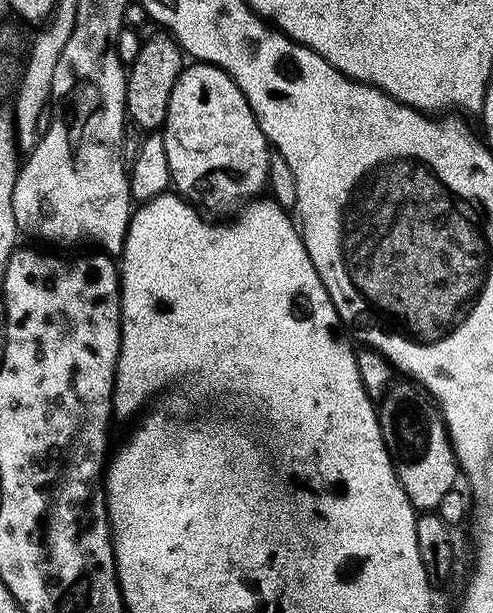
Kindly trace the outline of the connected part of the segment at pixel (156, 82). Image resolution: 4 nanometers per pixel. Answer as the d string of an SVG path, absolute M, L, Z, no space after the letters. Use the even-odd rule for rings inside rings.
M158 33L142 40L139 44L137 61L129 64L131 71L127 75L127 92L123 99L127 102L125 115L147 133L155 133L162 128L169 113L169 97L173 93L173 85L177 85L177 77L183 72L185 56L182 49L172 35Z

